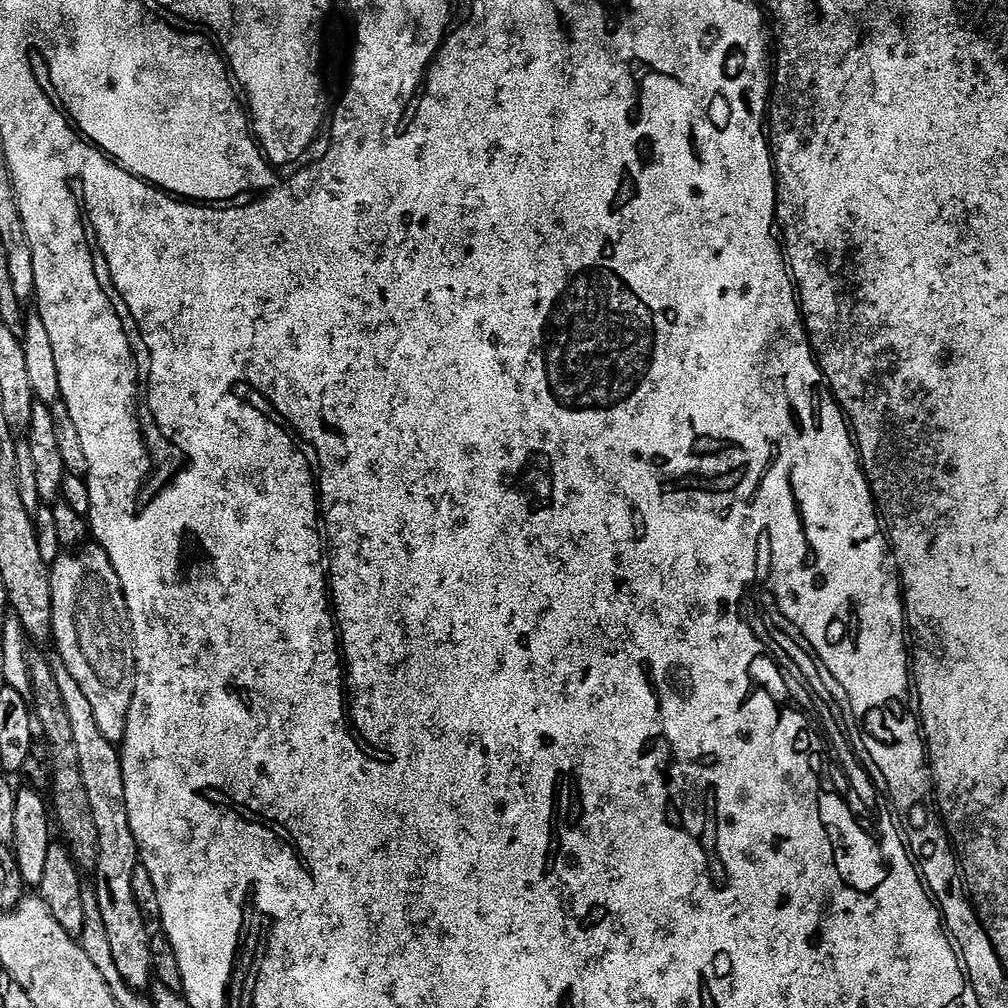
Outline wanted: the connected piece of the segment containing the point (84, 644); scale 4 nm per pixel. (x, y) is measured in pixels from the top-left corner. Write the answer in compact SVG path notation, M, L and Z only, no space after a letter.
M95 542L89 543L79 550L65 551L52 563L50 571L52 574L50 578L50 590L52 591L52 640L54 645L56 644L55 655L64 663L66 670L70 670L70 674L74 674L74 682L78 682L78 686L82 686L82 694L86 694L90 706L94 706L94 722L98 722L98 730L102 730L102 738L106 738L112 744L119 746L124 742L126 718L130 714L130 702L134 698L134 686L136 685L136 648L132 644L132 623L128 620L128 607L126 606L126 598L122 590L122 582L118 582L118 574L106 554L106 550Z

